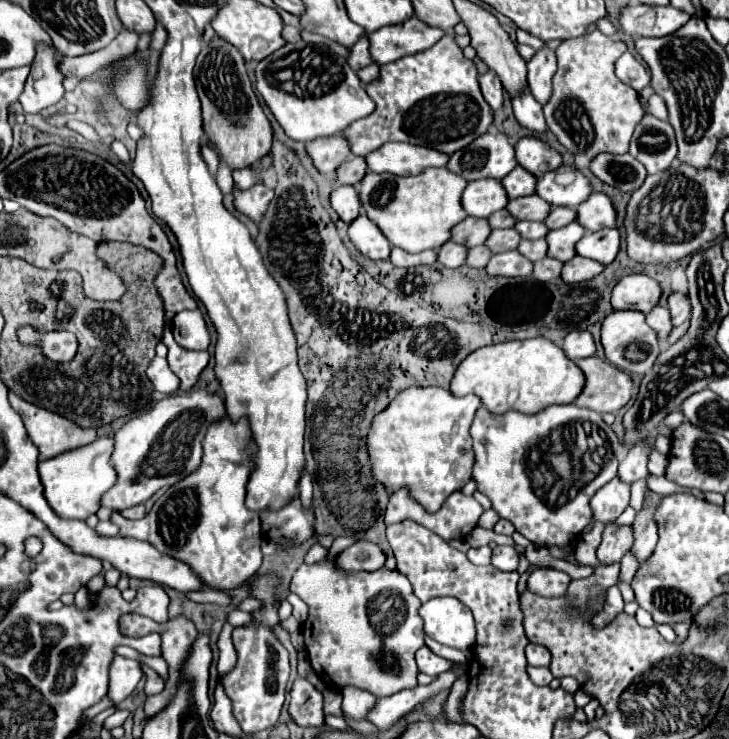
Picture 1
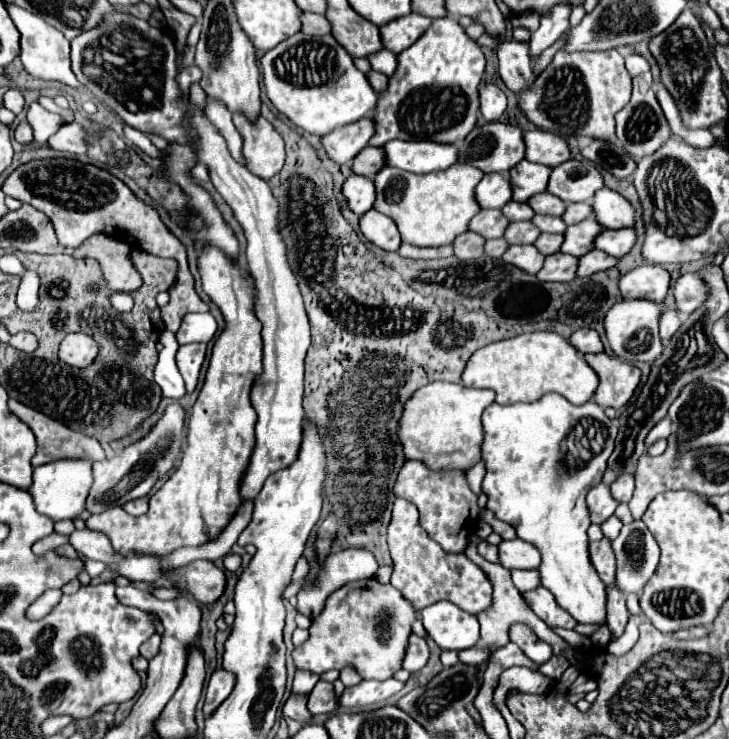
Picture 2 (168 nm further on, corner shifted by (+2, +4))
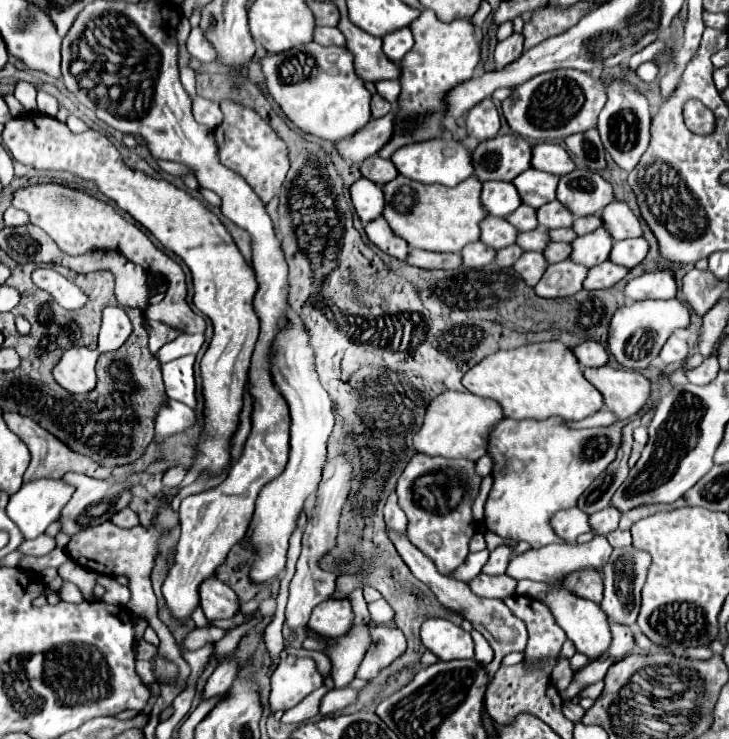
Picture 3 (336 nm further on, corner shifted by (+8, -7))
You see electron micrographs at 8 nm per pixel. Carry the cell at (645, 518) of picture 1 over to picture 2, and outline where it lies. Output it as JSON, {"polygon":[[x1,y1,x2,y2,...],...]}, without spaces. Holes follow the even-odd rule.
{"polygon":[[631,522,627,526,621,528,621,534,613,540,613,550,617,556,617,586,625,592,625,594,641,594,641,588,645,586,645,582,653,576,657,562,659,562,659,546,653,538,653,534,647,530,647,526,643,522]]}

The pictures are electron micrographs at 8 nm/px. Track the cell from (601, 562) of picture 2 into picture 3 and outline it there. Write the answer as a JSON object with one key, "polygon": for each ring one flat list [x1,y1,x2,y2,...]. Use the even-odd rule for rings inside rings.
{"polygon":[[577,571,571,573,563,579,561,583,563,589,567,589,569,593,595,601,597,605,603,599,603,577,599,575,599,571]]}

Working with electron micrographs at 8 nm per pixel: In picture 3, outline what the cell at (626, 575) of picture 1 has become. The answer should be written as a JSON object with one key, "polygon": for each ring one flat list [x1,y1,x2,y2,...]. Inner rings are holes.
{"polygon":[[611,623,611,633,613,633,611,651,607,651,607,655,603,655,603,659,607,659,607,657,625,657,627,653,631,653,631,649,635,647,635,637,633,637,631,629,627,625],[623,633,625,633,625,643,623,643]]}

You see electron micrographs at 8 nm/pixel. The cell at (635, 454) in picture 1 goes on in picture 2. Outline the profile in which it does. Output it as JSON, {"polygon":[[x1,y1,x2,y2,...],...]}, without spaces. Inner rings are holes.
{"polygon":[[621,474,613,484,611,484,611,492,613,496,617,496,619,502,629,502,635,490,635,478,633,474]]}

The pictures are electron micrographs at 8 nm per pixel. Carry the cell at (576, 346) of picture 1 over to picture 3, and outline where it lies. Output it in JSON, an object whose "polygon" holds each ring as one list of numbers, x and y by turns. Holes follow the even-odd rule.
{"polygon":[[585,341,573,349,581,367,603,367,609,361,607,349,597,341]]}

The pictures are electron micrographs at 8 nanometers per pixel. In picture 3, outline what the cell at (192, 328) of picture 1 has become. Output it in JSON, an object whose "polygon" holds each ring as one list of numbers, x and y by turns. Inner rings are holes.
{"polygon":[[181,335,175,341,163,345,157,353,157,359,159,359,159,363,167,363,167,361,179,359,189,353,195,355,201,349,201,345,203,345,203,335]]}

